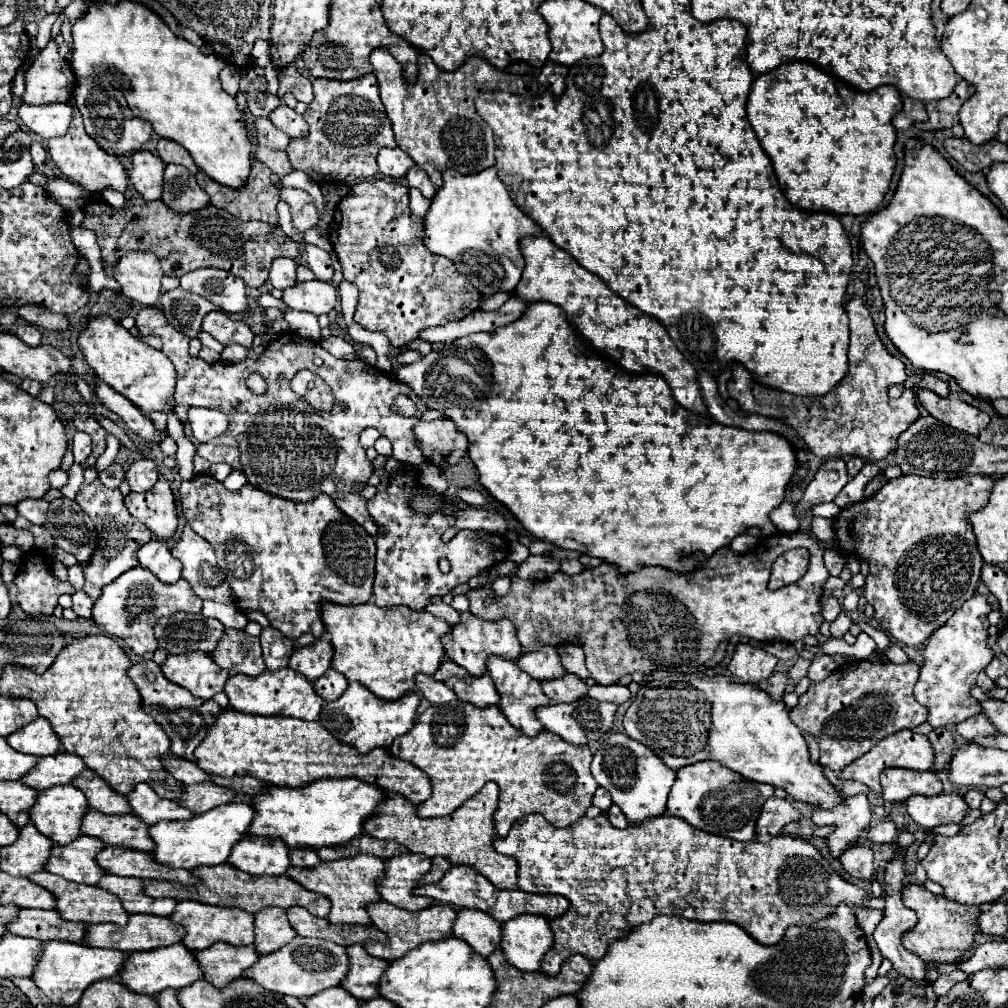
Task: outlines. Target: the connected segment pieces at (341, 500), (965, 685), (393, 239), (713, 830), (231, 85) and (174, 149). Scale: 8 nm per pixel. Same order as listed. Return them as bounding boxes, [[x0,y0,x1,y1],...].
[[136,306,426,534],[914,594,994,726],[328,180,482,348],[668,764,774,842],[219,64,243,96],[156,138,198,172]]

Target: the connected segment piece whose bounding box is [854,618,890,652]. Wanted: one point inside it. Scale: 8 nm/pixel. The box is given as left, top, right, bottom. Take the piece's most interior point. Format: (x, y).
(880, 638)

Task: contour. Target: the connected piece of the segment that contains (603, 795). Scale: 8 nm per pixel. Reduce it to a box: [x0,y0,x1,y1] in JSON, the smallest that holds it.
[592,788,612,812]

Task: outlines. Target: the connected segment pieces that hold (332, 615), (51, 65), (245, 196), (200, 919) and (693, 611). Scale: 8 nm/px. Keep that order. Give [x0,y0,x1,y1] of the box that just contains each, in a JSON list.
[[322,602,452,700],[22,40,76,104],[196,162,280,226],[170,900,254,950],[468,534,830,686]]

